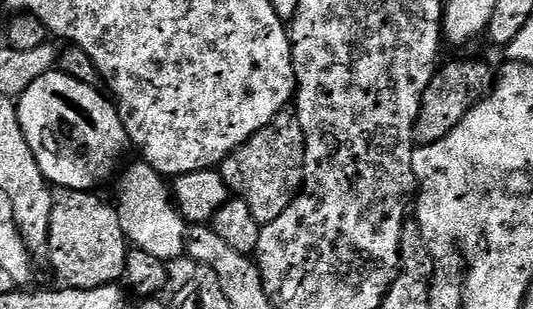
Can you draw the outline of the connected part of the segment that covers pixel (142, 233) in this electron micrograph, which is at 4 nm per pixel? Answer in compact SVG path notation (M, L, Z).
M135 161L135 165L123 171L118 181L116 208L120 215L120 227L124 227L126 240L133 248L148 251L150 255L156 255L156 259L173 263L178 256L181 258L185 254L188 223L174 204L167 178L145 161Z

